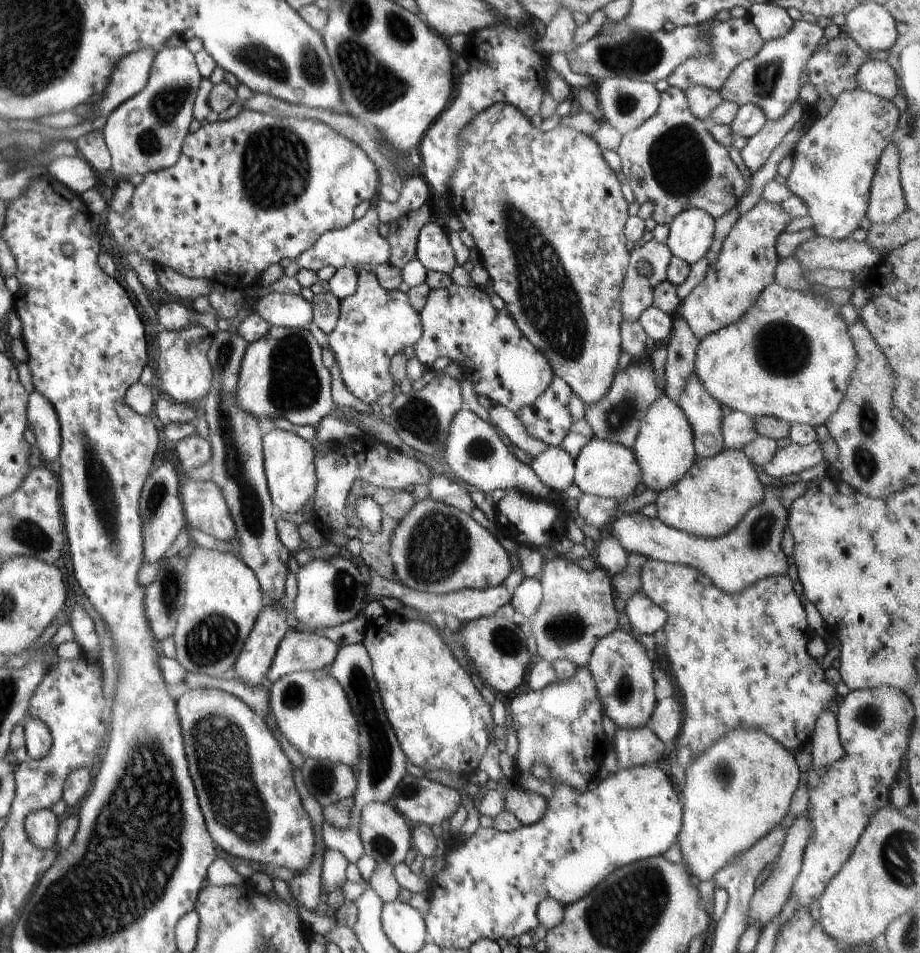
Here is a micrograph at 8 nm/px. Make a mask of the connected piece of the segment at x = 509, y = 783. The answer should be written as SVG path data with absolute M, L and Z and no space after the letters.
M506 779L504 790L506 810L526 826L535 825L548 808L547 800L540 795L524 792L512 779Z

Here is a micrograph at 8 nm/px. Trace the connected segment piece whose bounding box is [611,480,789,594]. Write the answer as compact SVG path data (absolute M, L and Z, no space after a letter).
M765 481L765 493L762 500L756 503L744 515L744 518L727 534L715 539L700 538L688 533L673 529L665 525L660 519L648 518L642 513L632 513L630 515L622 515L614 524L612 524L611 535L616 537L625 551L630 553L640 553L648 559L662 561L663 563L681 564L691 566L699 570L704 576L707 576L713 585L728 594L740 594L742 589L748 585L755 583L758 579L768 578L776 575L788 576L787 556L781 551L781 540L783 533L787 528L787 518L789 512L784 508L782 502L781 485L774 486L771 482Z

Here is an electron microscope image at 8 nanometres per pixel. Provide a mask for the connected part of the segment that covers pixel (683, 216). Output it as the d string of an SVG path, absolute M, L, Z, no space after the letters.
M702 209L682 211L669 224L667 245L689 265L702 260L715 237L715 218Z

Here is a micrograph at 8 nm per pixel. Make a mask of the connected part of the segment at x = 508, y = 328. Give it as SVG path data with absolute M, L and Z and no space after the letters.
M452 282L447 288L431 289L419 315L423 333L413 348L417 361L425 366L425 370L432 369L435 359L446 356L451 362L463 368L465 376L472 381L478 395L485 394L493 404L505 406L514 414L522 407L533 403L555 377L547 358L544 358L544 355L520 332L510 315L494 309L489 296L482 288Z

